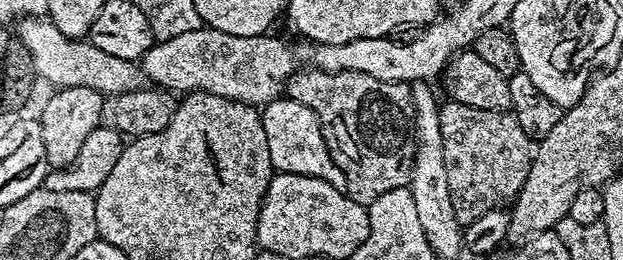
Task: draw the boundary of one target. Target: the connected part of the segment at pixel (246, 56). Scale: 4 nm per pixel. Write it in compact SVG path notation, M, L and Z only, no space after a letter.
M202 26L199 30L190 30L188 34L179 34L179 38L155 42L141 57L139 67L144 72L146 81L174 94L188 94L196 91L210 92L216 96L238 100L244 104L264 106L282 95L285 81L299 68L292 46L284 44L279 37L272 36L269 34L236 36L227 34L223 30Z

